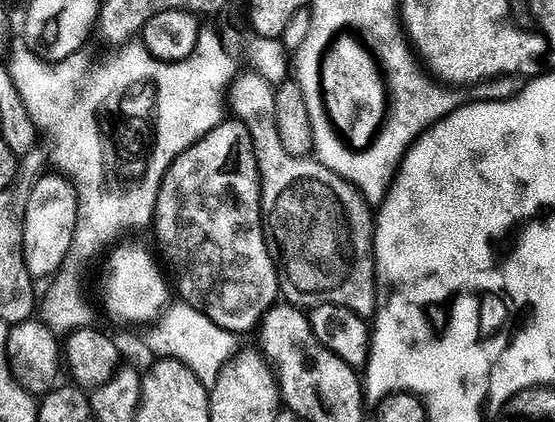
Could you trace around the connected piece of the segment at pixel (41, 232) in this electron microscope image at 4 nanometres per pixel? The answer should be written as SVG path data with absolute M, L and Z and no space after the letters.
M62 175L57 176L41 176L28 199L25 215L26 254L28 271L37 280L55 276L65 266L64 261L69 260L74 245L79 207L77 190L71 180Z

